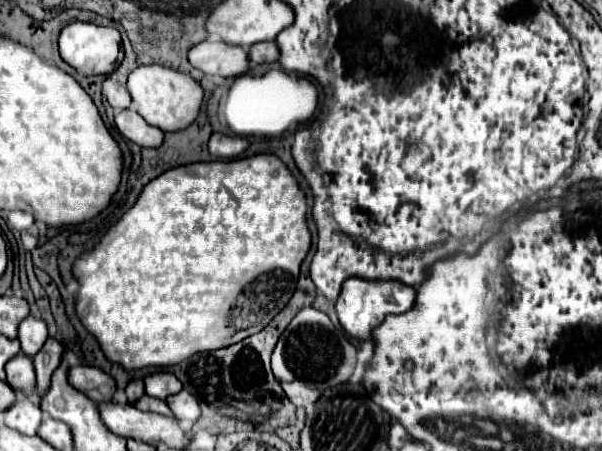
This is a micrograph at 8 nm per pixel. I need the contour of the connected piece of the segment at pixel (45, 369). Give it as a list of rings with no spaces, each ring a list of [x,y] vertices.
[[[49,338],[45,342],[45,346],[39,350],[39,354],[33,358],[33,364],[37,370],[37,392],[39,392],[39,396],[45,396],[45,392],[51,384],[51,374],[59,366],[61,354],[63,354],[61,342],[55,338]]]

